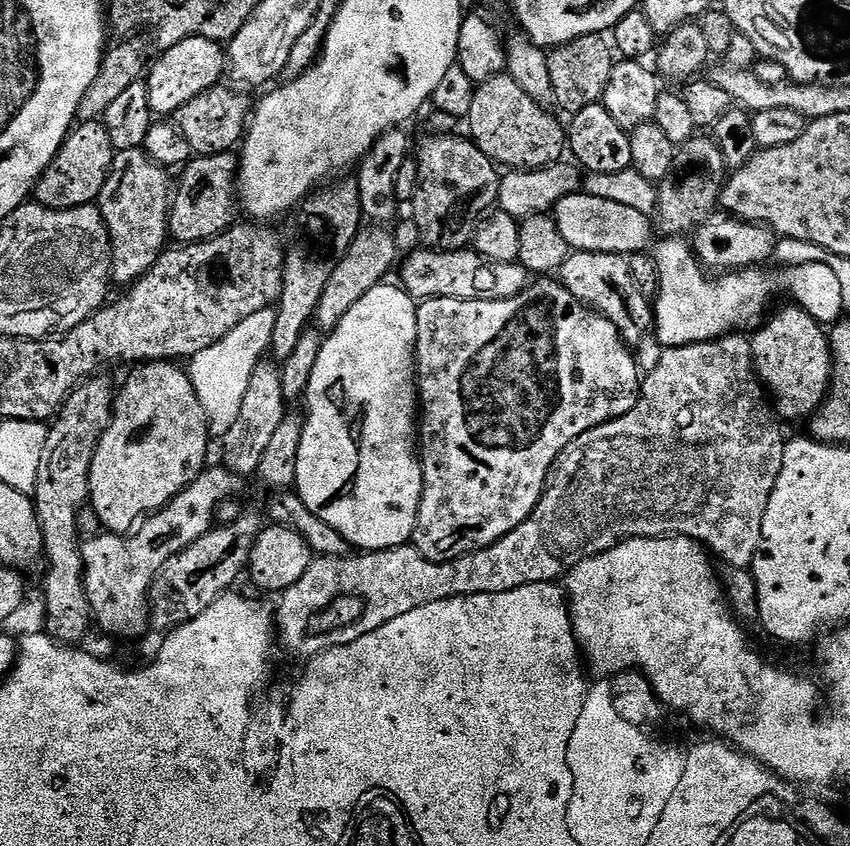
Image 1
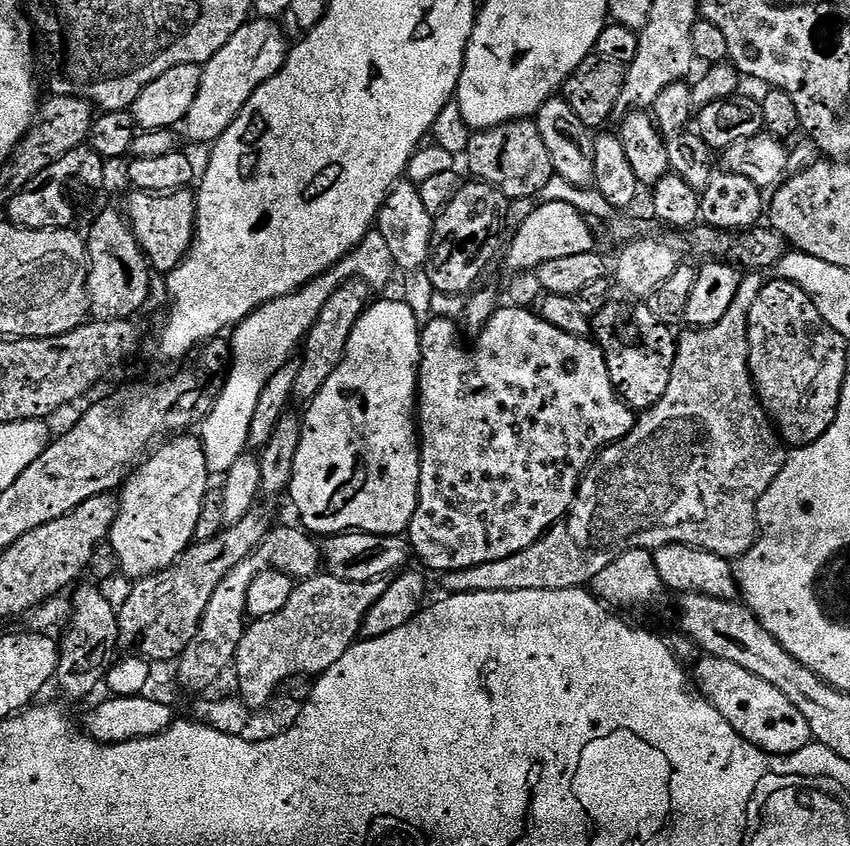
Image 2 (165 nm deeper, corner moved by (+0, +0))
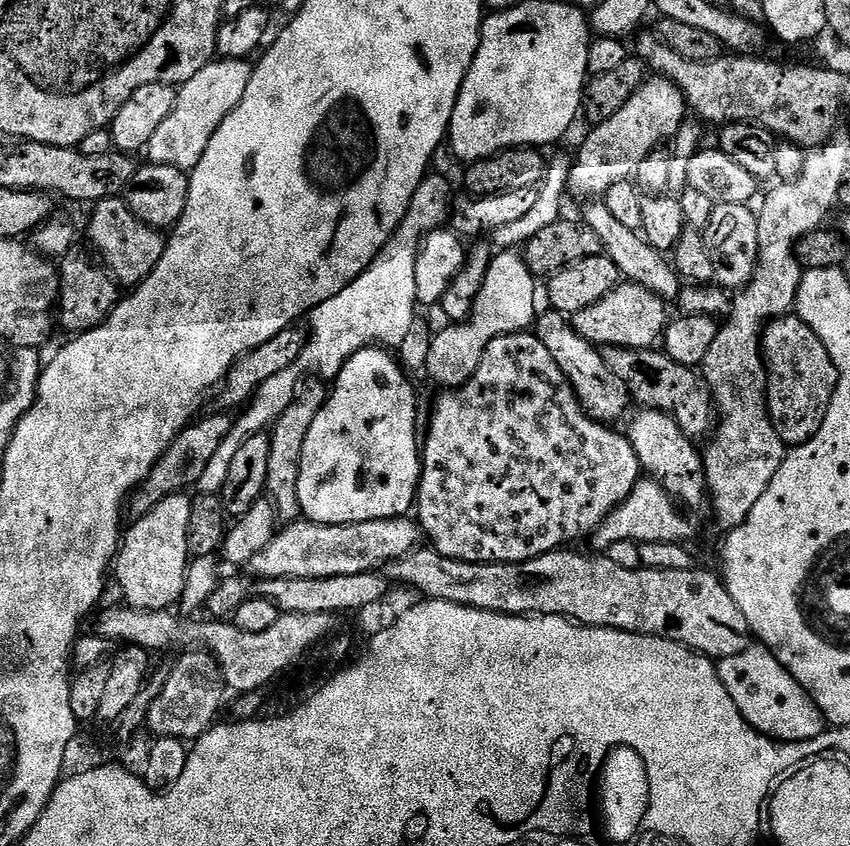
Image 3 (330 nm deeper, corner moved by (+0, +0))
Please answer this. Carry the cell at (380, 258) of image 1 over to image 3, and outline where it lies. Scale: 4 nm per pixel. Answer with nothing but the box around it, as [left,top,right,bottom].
[266,378,330,521]

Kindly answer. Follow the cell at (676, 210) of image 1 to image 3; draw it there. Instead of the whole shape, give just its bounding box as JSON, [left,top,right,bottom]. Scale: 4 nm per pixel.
[570,282,670,348]

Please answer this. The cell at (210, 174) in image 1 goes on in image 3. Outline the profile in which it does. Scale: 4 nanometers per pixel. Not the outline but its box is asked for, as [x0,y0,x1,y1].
[88,196,166,286]

